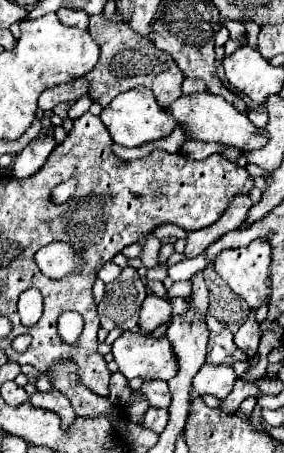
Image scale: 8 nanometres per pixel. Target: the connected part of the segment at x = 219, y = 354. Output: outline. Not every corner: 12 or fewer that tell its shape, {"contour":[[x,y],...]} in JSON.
{"contour":[[209,311],[207,363],[233,365],[245,353]]}

